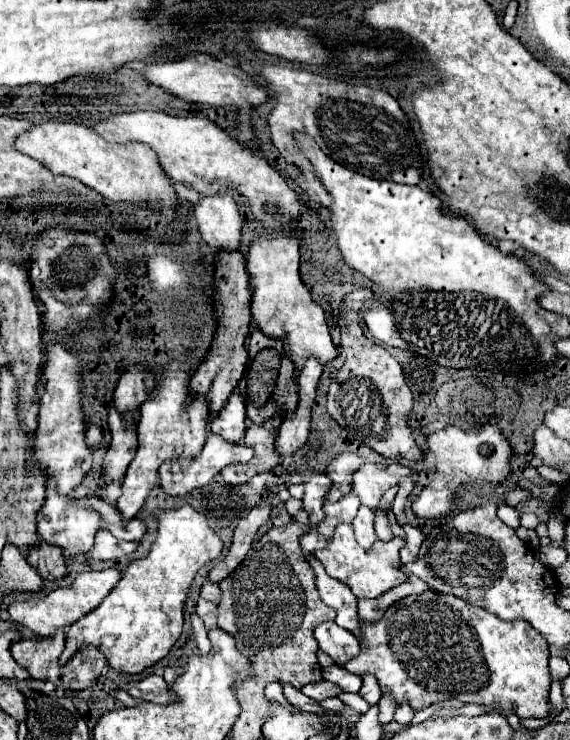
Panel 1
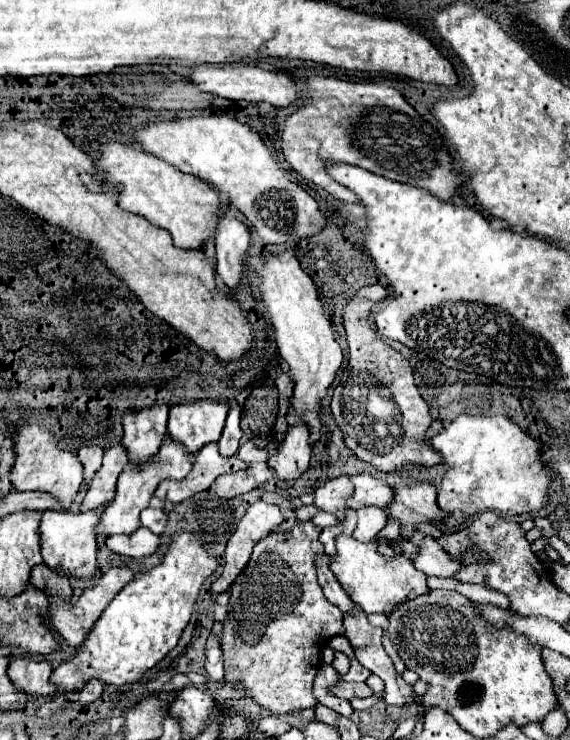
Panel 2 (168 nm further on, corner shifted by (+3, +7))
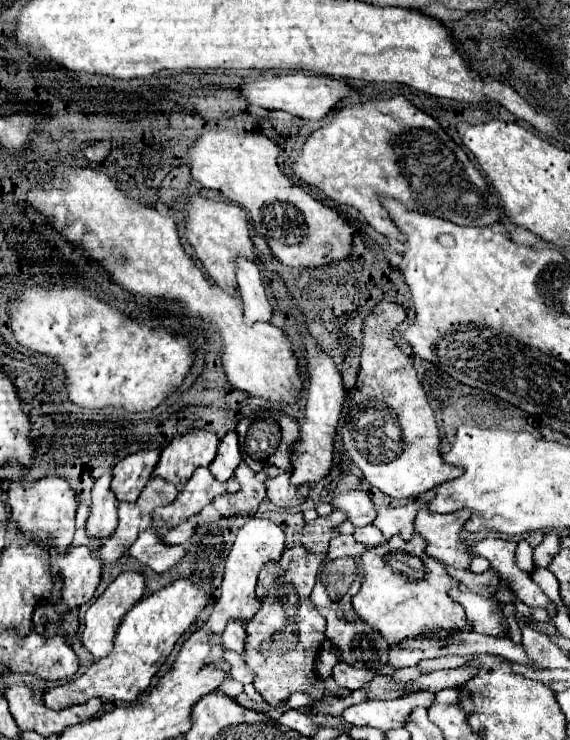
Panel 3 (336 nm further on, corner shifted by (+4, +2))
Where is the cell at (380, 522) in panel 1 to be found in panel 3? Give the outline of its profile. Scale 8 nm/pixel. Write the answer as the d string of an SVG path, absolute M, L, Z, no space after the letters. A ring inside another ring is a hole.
M424 506L416 516L416 530L428 542L426 552L458 570L470 570L472 554L464 542L462 526L472 516L468 510L458 510L452 514L430 514Z

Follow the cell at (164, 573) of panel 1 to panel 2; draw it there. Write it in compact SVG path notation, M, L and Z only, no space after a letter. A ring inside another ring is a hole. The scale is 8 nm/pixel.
M173 531L163 561L139 573L113 597L77 647L77 653L51 673L51 681L69 691L79 691L93 677L113 685L139 681L147 669L155 667L177 645L191 619L201 583L215 569L217 559L203 549L193 533Z

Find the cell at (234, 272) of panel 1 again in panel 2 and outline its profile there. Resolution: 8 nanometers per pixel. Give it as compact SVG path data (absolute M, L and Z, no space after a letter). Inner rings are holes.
M199 399L173 405L169 411L167 431L175 441L181 441L187 451L195 453L211 441L219 441L229 405L221 399Z

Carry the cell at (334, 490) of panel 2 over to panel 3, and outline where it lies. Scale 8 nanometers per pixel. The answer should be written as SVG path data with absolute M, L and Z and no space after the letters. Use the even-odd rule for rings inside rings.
M346 492L330 502L334 508L342 508L354 526L368 526L376 518L376 508L366 492Z

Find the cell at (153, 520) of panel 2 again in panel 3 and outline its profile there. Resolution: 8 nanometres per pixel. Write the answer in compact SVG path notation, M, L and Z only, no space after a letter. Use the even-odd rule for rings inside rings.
M184 522L178 528L164 534L162 540L168 542L168 544L186 544L194 534L196 534L196 524L194 522Z

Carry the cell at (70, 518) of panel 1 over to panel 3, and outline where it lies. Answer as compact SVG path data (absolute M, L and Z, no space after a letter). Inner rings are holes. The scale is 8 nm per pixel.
M70 546L64 554L58 554L52 548L50 556L52 566L58 566L58 578L62 582L60 612L70 612L90 602L102 576L102 564L96 554L88 546Z

